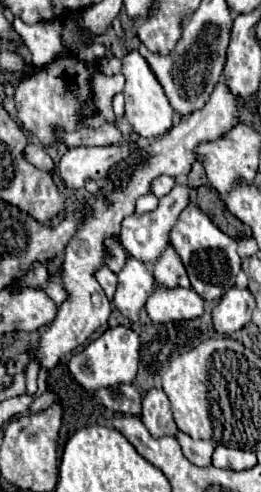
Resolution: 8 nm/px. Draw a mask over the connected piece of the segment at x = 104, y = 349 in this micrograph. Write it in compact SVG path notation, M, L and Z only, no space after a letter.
M128 326L108 328L100 338L90 342L82 352L74 354L68 362L72 376L90 392L96 392L102 386L118 386L134 380L140 362L140 338Z

